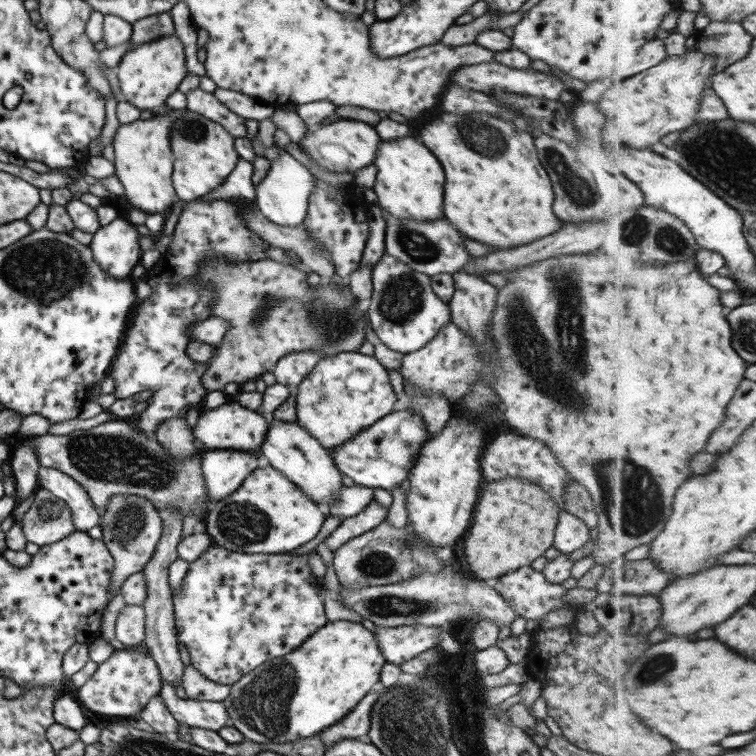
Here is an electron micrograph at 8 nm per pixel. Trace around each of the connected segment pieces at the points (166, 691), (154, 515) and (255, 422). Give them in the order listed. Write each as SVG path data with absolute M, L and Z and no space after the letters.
M160 677L162 686L160 696L162 703L170 714L188 727L203 728L218 732L220 728L230 725L226 710L221 702L197 701L182 699L176 695L176 688Z
M135 496L134 498L112 497L106 504L106 511L100 515L102 527L102 542L108 548L114 567L110 576L110 598L118 596L122 583L128 578L141 572L158 545L158 541L164 530L162 515L146 498Z
M224 404L214 410L206 410L196 427L193 436L203 445L203 450L237 450L237 452L260 454L266 439L270 422L260 414L240 404Z

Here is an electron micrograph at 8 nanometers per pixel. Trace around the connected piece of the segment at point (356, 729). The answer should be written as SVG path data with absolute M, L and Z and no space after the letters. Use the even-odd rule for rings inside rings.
M381 685L375 687L369 694L366 694L366 698L350 711L341 721L329 726L327 729L321 732L323 746L326 746L326 750L344 740L344 738L358 738L362 742L370 743L370 737L368 731L370 730L370 713L371 707L375 704L375 700L384 694L388 693L390 687L383 687ZM368 696L374 696L374 698L368 698Z

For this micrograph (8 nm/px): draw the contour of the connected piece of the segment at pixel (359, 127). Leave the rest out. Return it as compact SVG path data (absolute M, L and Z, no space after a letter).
M339 118L327 125L320 125L318 129L306 131L300 139L299 147L304 150L316 164L330 172L356 172L370 166L376 158L378 144L381 140L379 134L366 122Z

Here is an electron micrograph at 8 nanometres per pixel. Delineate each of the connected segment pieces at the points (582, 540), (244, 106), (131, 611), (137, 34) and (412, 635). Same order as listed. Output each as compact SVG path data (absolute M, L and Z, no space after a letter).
M560 512L552 547L564 554L582 548L590 538L591 529L573 514Z
M217 87L212 94L224 106L227 106L231 111L245 119L261 121L272 116L276 109L276 106L261 103L251 96L232 90L225 90L224 88Z
M125 605L118 614L115 638L126 646L136 646L146 637L143 605Z
M170 12L154 14L147 18L142 18L131 24L133 31L131 34L132 40L127 50L140 46L144 42L162 38L162 36L172 36L174 34L174 24L170 21Z
M410 624L408 626L384 627L376 625L374 636L386 662L399 667L403 662L416 658L425 650L438 646L440 626Z

